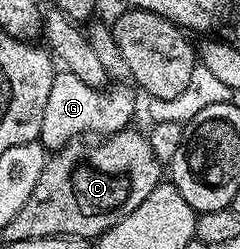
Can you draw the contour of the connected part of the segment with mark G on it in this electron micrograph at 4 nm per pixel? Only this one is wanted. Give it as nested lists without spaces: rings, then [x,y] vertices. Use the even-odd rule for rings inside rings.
[[[56,70],[53,89],[49,89],[49,101],[45,101],[45,114],[41,117],[38,142],[42,143],[48,152],[54,153],[60,151],[66,143],[71,143],[80,137],[116,135],[130,124],[127,122],[135,111],[136,92],[128,87],[111,85],[100,90],[98,87],[85,85],[81,77],[77,77],[69,70]]]

